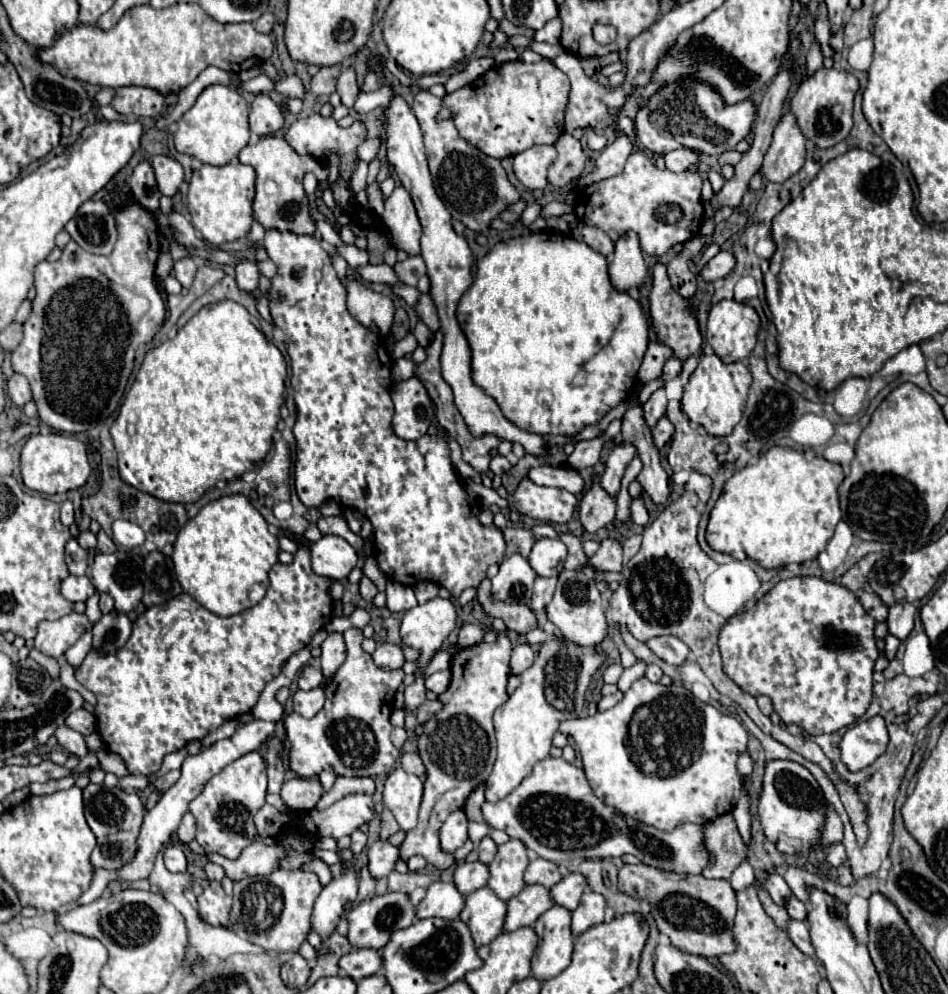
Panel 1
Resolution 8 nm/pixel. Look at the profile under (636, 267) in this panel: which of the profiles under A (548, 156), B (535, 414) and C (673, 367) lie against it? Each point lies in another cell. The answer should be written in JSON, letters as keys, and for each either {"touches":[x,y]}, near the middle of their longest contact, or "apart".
{"A":"apart","B":{"touches":[610,279]},"C":"apart"}

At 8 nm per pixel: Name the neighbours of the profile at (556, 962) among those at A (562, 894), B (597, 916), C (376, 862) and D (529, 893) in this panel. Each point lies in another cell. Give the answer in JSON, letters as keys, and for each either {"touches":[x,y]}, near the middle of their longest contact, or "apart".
{"A":{"touches":[564,907]},"B":{"touches":[570,926]},"C":"apart","D":{"touches":[540,915]}}

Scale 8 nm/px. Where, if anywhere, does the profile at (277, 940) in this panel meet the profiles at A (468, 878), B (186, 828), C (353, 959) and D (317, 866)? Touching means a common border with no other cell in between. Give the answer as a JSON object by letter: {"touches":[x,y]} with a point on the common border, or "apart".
{"A":"apart","B":"apart","C":"apart","D":{"touches":[312,873]}}

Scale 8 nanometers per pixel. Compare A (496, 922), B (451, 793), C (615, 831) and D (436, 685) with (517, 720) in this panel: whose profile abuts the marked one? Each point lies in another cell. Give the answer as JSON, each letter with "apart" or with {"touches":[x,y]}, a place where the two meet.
{"A":"apart","B":{"touches":[495,737]},"C":{"touches":[519,783]},"D":"apart"}

